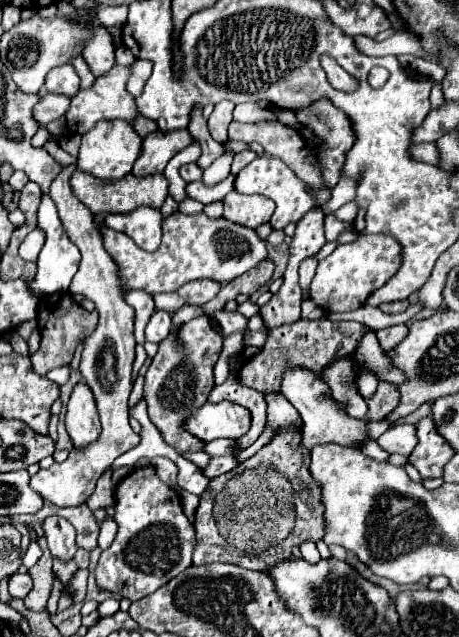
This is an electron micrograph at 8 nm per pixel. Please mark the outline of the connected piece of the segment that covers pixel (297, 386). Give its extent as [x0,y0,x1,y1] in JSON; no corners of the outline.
[281,367,367,449]

